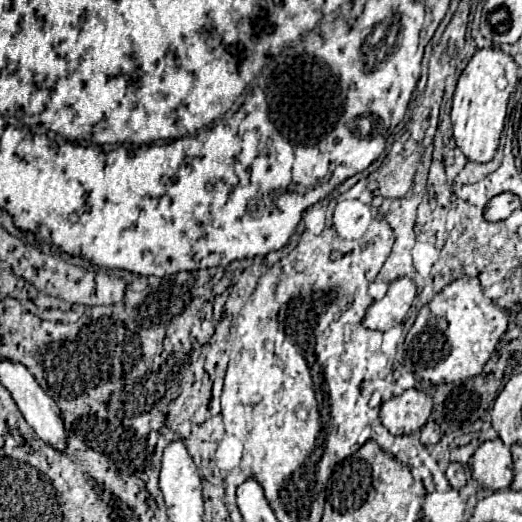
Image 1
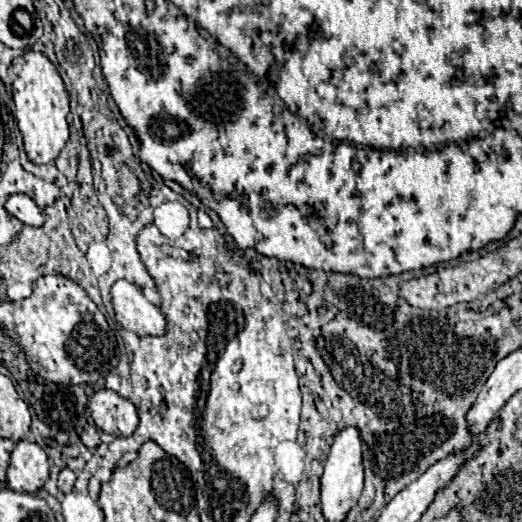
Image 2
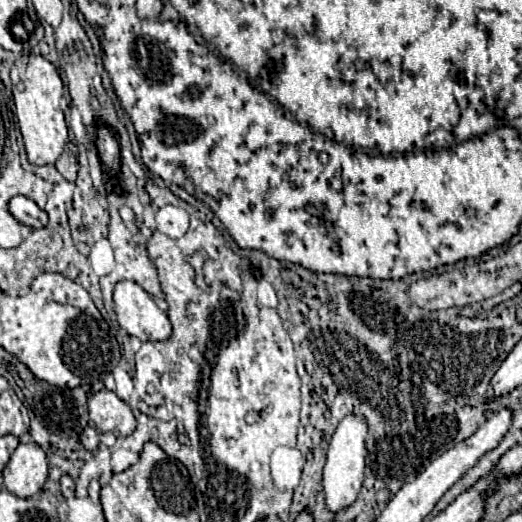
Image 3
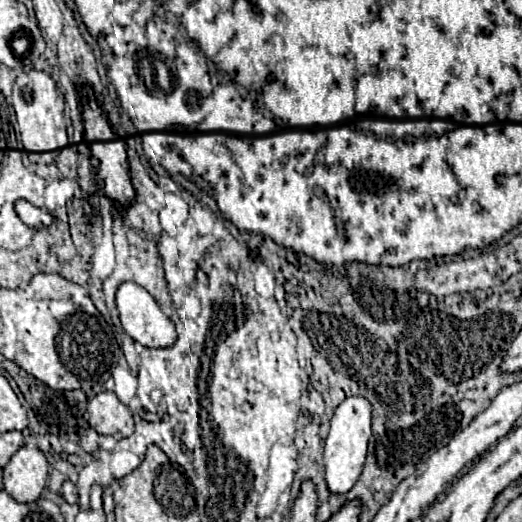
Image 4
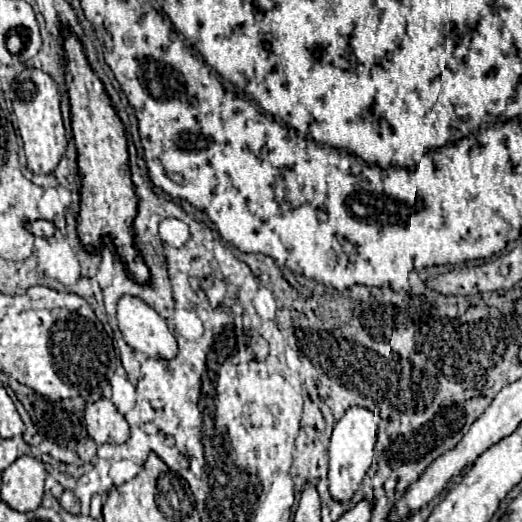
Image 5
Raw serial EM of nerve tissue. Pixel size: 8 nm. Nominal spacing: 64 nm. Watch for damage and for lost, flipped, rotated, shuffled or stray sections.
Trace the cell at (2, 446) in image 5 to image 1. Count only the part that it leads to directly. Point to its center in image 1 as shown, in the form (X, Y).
(521, 461)

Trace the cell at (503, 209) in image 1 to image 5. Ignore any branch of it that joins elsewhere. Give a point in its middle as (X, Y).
(45, 230)

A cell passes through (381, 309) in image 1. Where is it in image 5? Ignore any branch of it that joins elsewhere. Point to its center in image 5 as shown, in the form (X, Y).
(144, 330)

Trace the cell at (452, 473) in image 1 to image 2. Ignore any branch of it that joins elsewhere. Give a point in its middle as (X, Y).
(67, 479)

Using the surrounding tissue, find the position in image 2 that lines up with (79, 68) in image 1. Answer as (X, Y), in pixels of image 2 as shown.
(442, 68)

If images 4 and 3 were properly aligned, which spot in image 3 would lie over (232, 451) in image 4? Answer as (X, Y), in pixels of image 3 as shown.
(233, 460)

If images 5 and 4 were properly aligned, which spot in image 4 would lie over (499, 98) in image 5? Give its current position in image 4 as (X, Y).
(497, 110)

